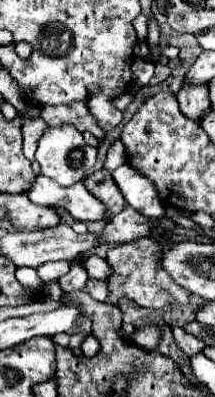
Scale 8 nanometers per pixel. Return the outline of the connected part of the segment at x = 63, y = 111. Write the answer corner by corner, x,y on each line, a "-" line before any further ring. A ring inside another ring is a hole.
75,103
75,105
57,105
41,109
41,119
47,125
73,125
80,132
89,131
99,141
105,139
103,129
99,129
97,121
91,117
91,113
85,109
87,105

